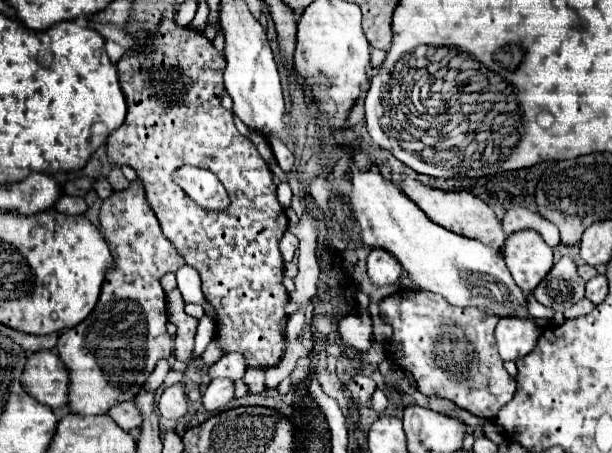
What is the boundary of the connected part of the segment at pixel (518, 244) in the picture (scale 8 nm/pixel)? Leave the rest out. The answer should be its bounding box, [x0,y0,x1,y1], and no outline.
[502,230,552,294]

